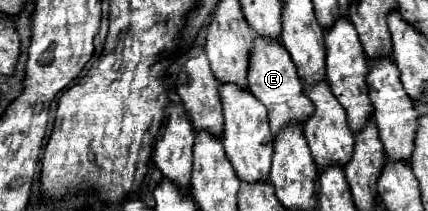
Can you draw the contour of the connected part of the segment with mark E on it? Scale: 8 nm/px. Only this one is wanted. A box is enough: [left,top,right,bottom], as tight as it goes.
[249,38,313,136]

